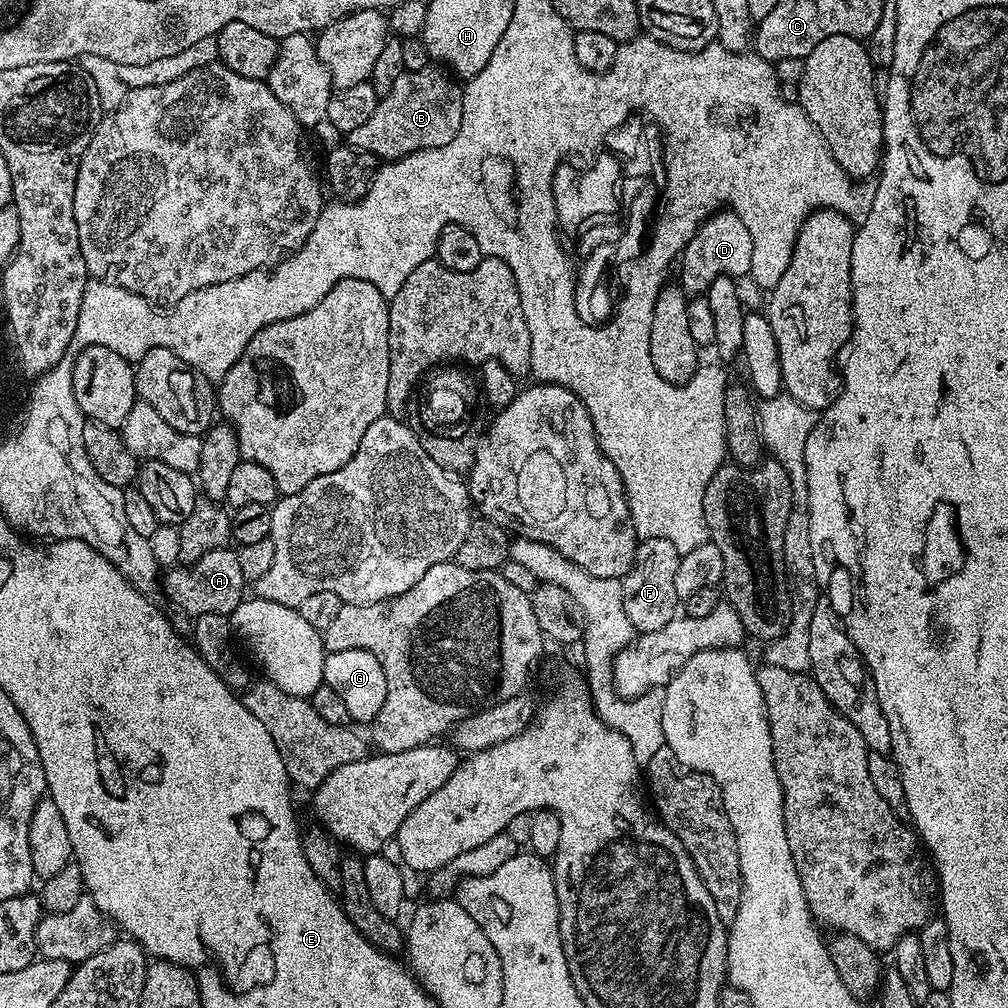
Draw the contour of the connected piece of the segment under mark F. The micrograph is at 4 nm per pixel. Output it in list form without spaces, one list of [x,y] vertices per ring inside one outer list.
[[[646,538],[637,543],[634,566],[630,566],[618,584],[618,603],[624,610],[624,619],[629,629],[637,633],[657,632],[666,626],[666,622],[676,619],[681,601],[674,590],[674,577],[681,555],[678,546],[674,546],[674,542],[666,542],[666,538]]]

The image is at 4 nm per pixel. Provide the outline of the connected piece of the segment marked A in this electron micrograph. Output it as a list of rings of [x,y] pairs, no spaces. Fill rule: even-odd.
[[[231,547],[210,550],[202,558],[185,563],[184,568],[176,568],[162,580],[163,595],[168,595],[177,604],[179,611],[189,618],[202,614],[222,614],[229,617],[232,611],[245,599],[246,581],[242,578],[242,569],[238,554]]]

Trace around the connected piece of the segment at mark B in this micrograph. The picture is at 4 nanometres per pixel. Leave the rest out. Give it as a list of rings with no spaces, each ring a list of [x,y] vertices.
[[[429,66],[422,70],[403,72],[390,86],[390,94],[379,97],[374,114],[367,122],[347,133],[347,143],[353,148],[374,154],[381,161],[401,160],[418,150],[446,146],[462,126],[461,85],[451,75]]]

